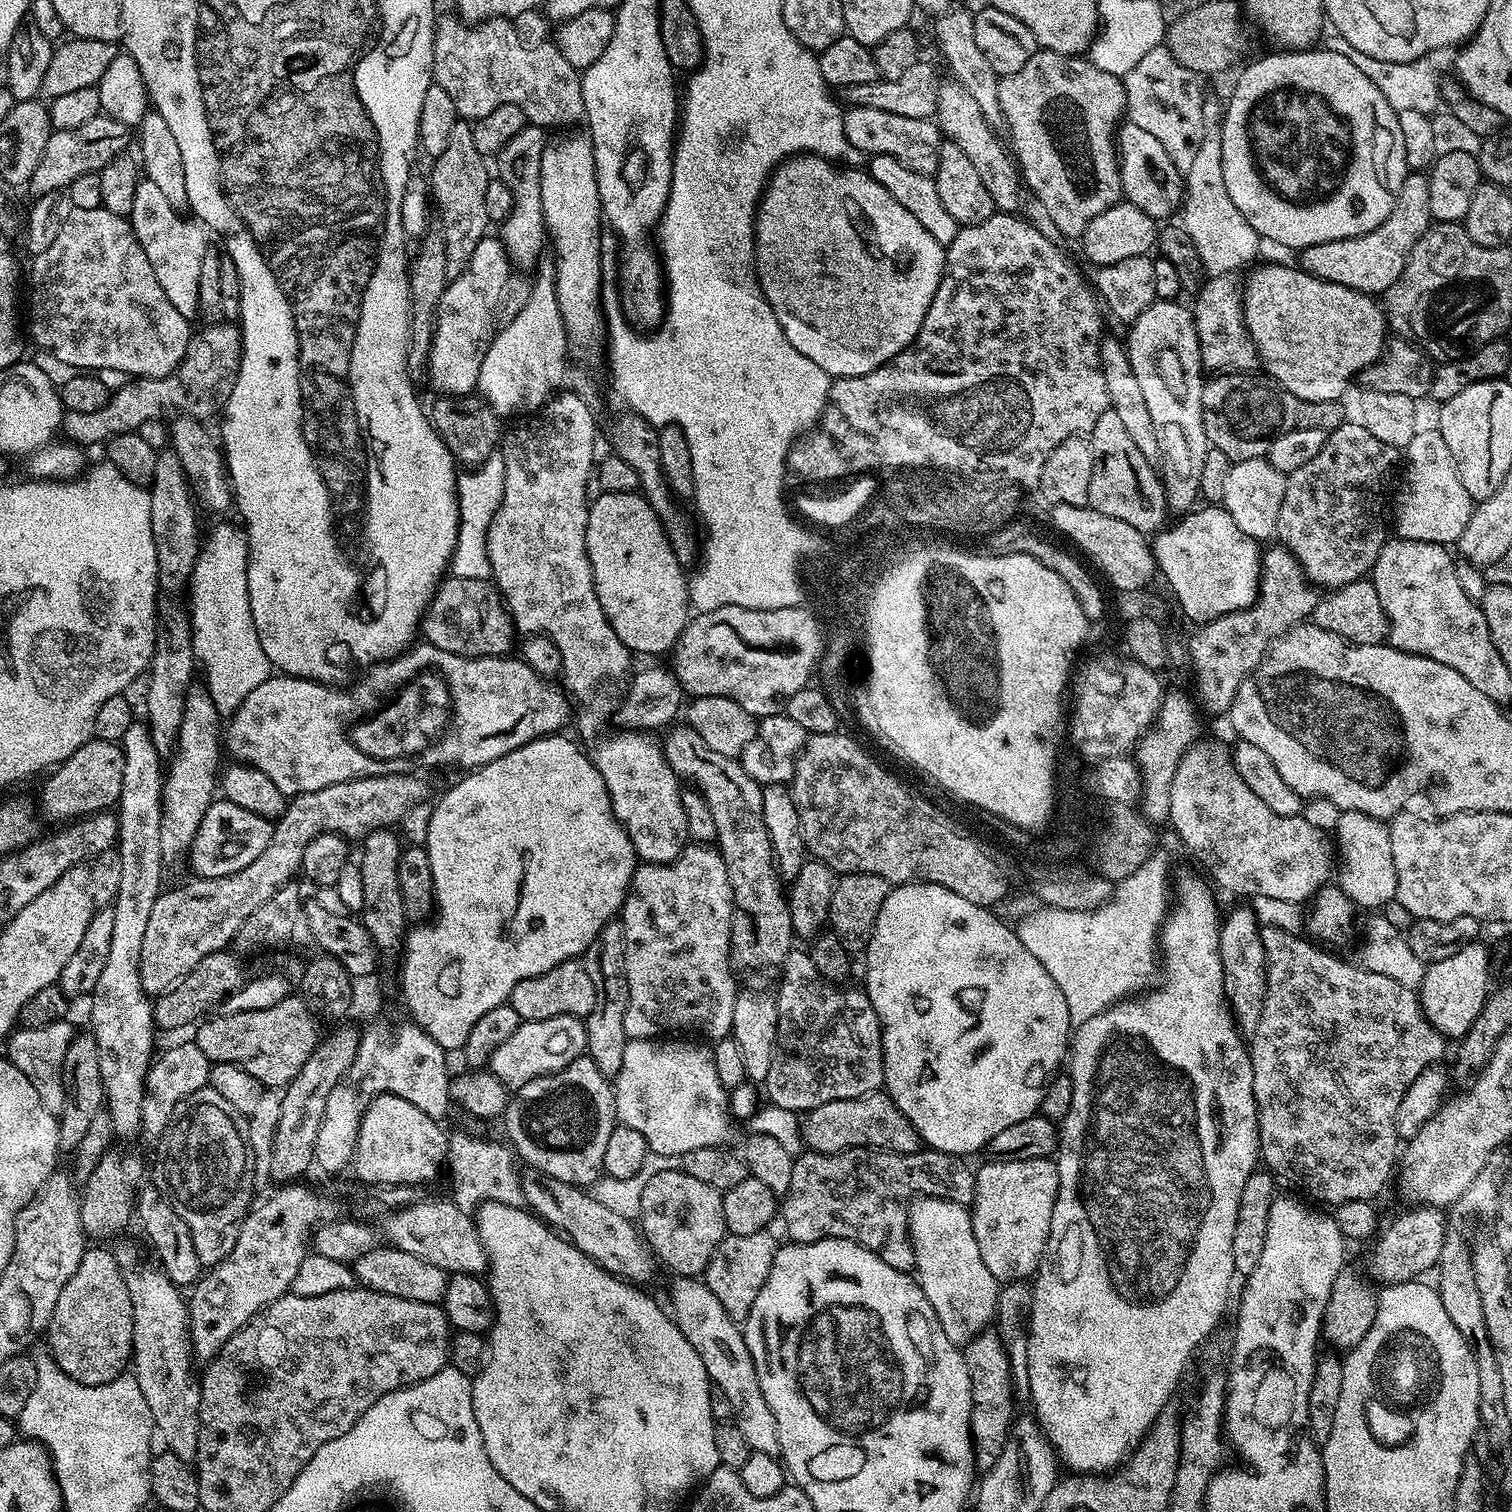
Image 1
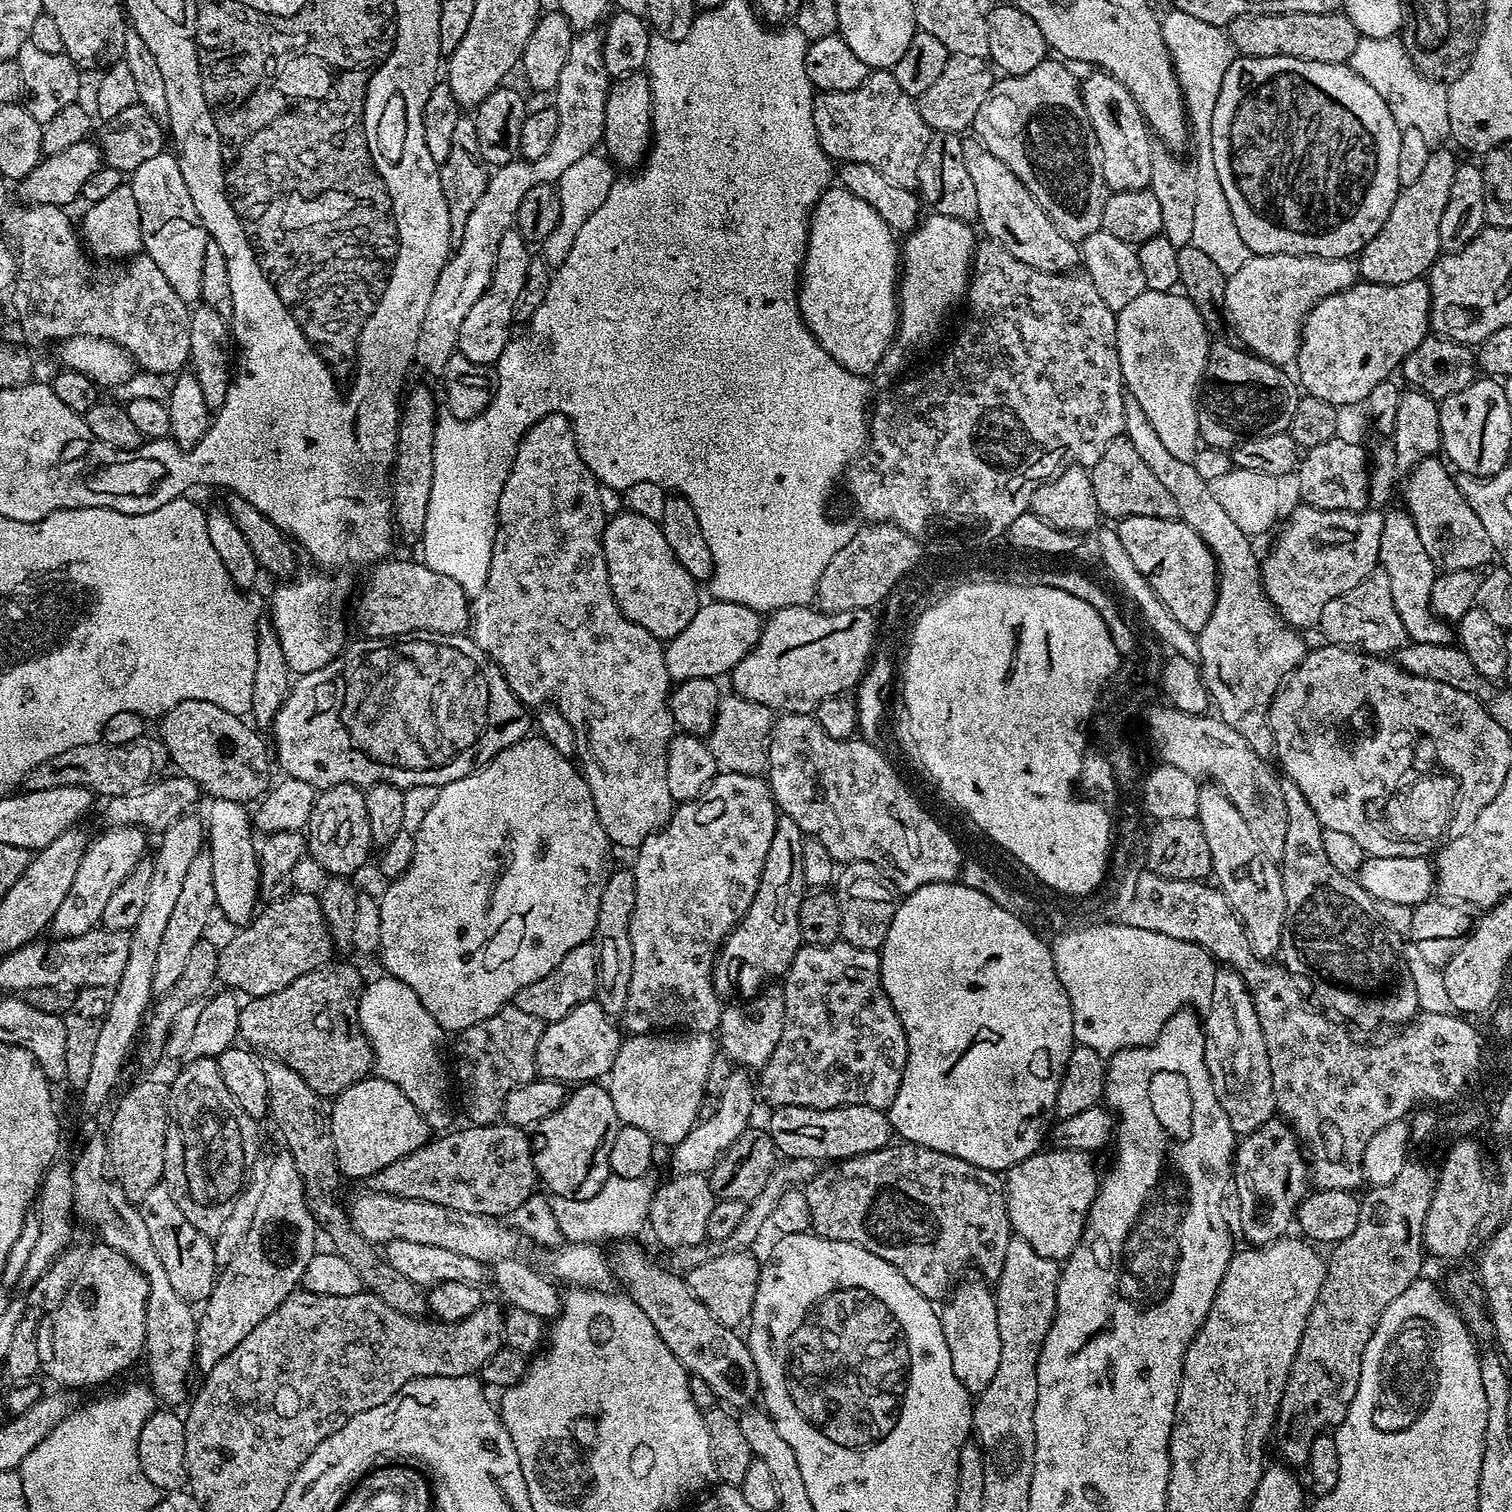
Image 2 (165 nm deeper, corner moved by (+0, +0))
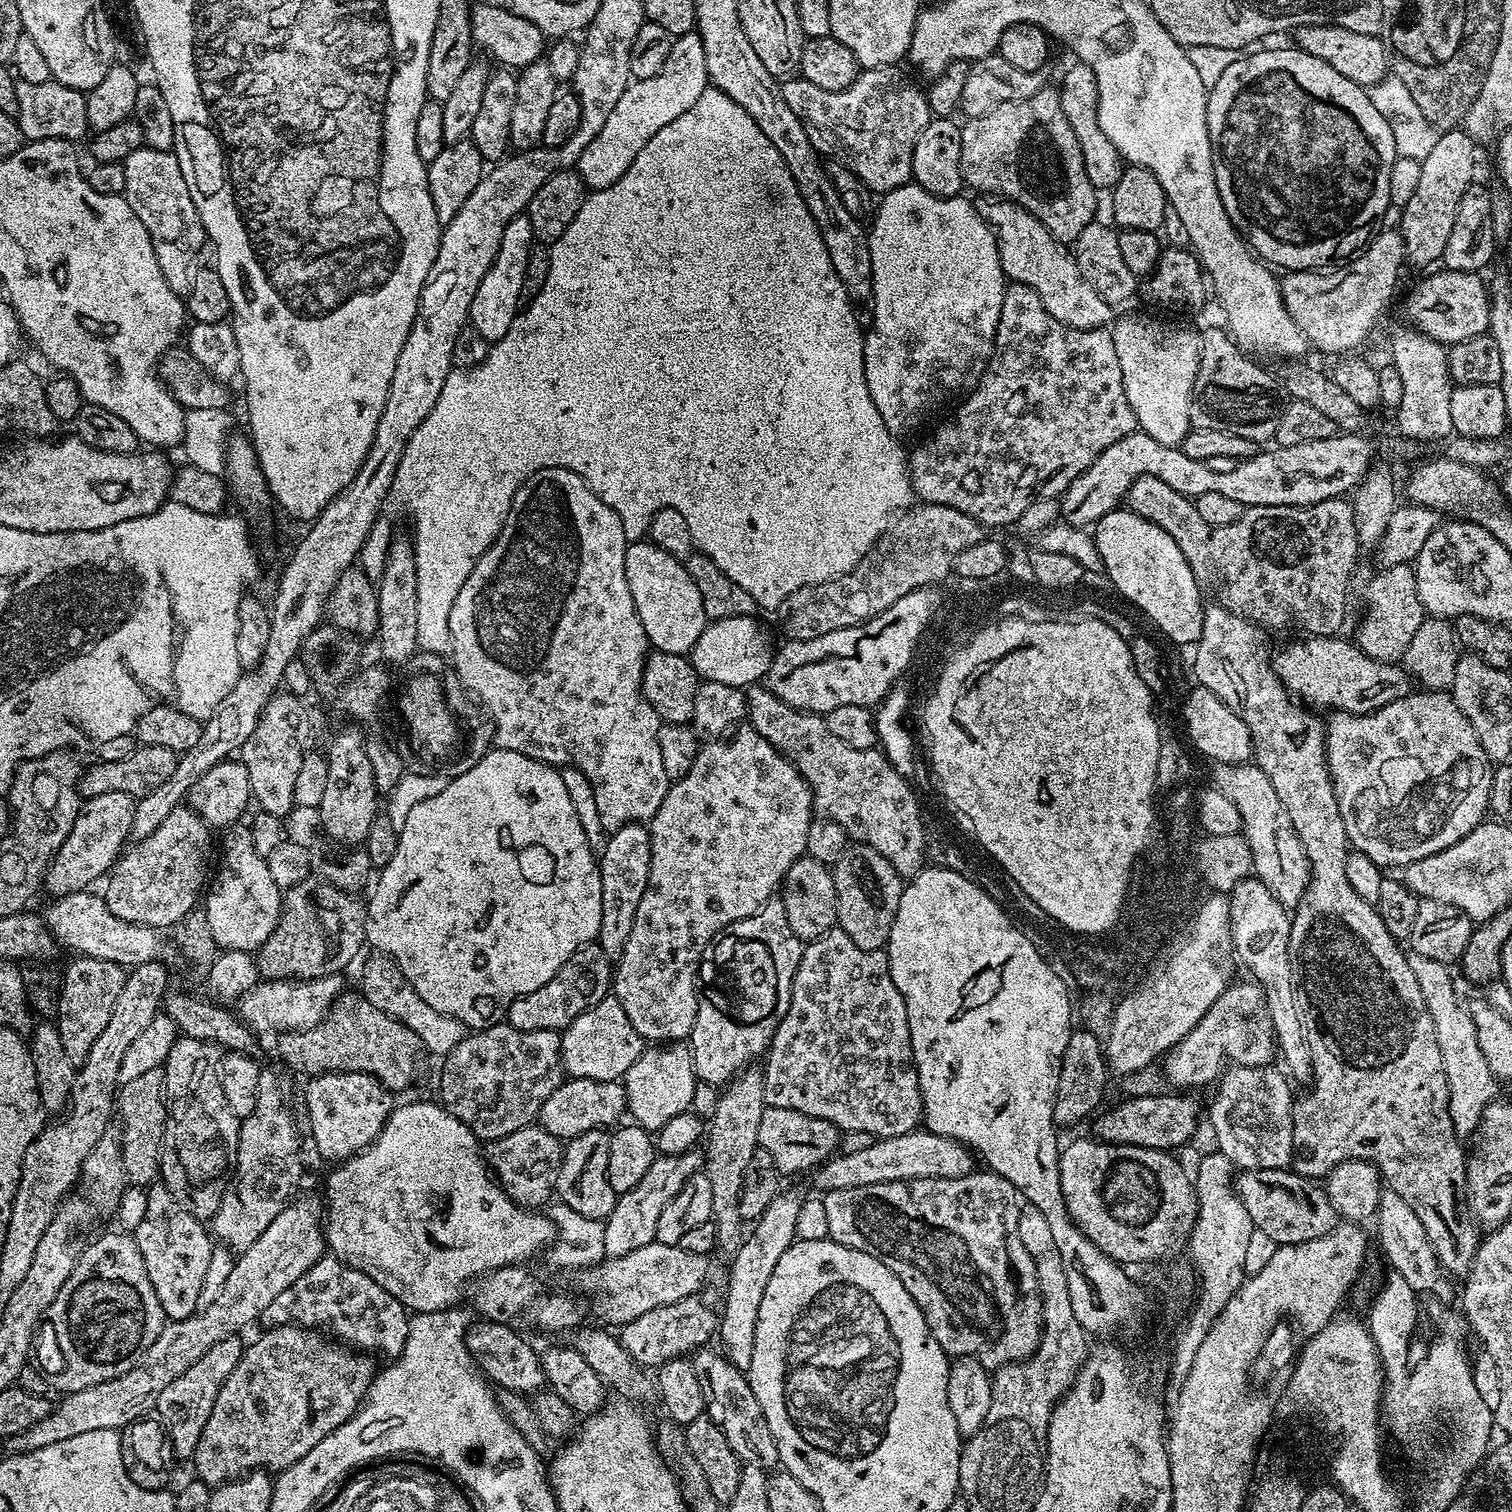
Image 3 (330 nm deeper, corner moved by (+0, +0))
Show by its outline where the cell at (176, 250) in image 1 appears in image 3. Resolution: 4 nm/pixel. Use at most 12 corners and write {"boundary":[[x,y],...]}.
{"boundary":[[176,153],[122,163],[162,278],[187,294],[206,237]]}

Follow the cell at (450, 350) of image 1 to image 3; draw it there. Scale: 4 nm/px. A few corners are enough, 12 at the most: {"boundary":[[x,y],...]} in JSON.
{"boundary":[[527,215],[502,230],[468,311],[489,342],[516,322],[534,247]]}

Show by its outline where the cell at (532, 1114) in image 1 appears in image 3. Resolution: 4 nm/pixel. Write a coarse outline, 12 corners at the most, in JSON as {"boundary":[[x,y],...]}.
{"boundary":[[586,1130],[564,1144],[555,1195],[605,1221],[608,1181],[610,1135]]}

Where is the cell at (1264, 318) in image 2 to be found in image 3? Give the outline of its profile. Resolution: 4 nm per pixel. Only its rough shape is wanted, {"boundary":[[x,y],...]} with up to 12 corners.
{"boundary":[[1399,231],[1331,270],[1288,272],[1280,293],[1313,349],[1344,352],[1388,308]]}

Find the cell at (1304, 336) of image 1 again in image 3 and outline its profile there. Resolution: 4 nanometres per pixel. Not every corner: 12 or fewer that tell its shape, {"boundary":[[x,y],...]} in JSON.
{"boundary":[[1439,271],[1408,300],[1409,325],[1445,346],[1485,335],[1488,284]]}

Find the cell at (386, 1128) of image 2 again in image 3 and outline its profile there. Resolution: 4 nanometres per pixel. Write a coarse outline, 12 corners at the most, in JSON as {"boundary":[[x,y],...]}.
{"boundary":[[324,1072],[304,1104],[317,1150],[343,1162],[372,1144],[393,1093],[365,1072]]}

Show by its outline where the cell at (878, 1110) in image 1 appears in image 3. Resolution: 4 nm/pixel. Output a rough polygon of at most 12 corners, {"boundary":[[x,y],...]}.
{"boundary":[[765,1107],[758,1145],[781,1174],[819,1169],[841,1147],[830,1122]]}

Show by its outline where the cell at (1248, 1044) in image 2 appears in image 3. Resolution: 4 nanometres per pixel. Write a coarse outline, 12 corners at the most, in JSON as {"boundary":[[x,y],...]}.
{"boundary":[[1232,1066],[1206,1120],[1237,1169],[1293,1163],[1293,1085]]}

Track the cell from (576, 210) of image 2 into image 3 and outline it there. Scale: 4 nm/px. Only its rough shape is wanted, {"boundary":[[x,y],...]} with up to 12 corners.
{"boundary":[[693,30],[654,78],[633,79],[578,158],[614,186],[642,146],[710,86]]}

